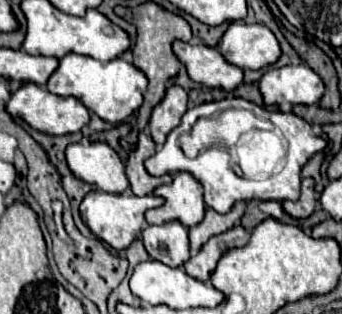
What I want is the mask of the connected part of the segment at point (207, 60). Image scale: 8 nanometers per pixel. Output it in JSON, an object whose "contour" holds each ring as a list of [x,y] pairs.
{"contour":[[[175,40],[173,52],[187,68],[189,78],[193,82],[205,84],[209,88],[221,88],[225,92],[233,92],[243,80],[243,72],[237,66],[229,64],[217,52],[217,48],[209,48],[205,44],[191,46],[181,40]]]}

